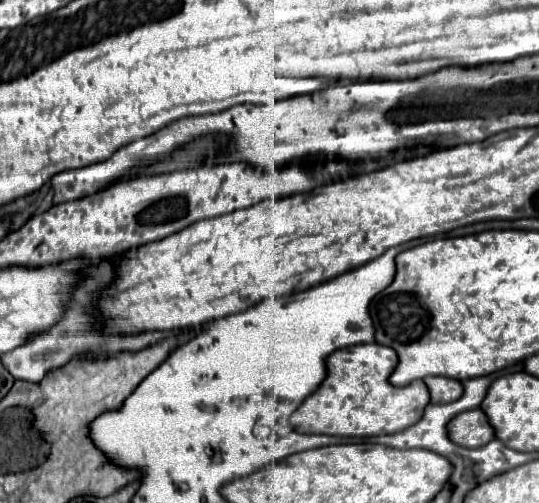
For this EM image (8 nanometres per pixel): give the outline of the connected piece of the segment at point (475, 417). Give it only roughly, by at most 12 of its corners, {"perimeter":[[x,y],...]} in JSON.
{"perimeter":[[482,409],[456,415],[448,435],[456,445],[482,447],[494,429]]}

